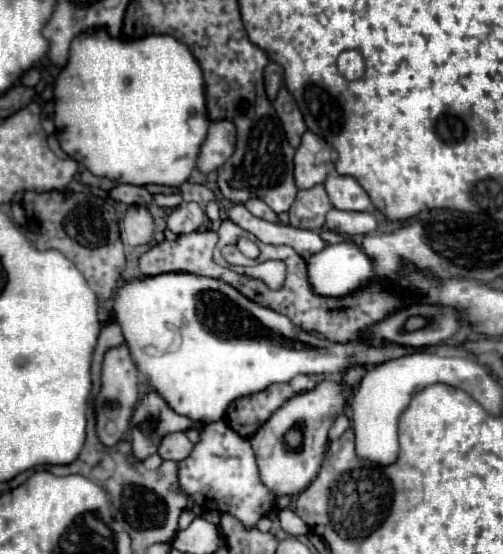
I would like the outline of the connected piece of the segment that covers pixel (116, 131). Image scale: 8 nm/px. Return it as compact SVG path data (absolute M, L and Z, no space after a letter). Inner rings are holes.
M103 27L85 31L85 35L73 39L69 61L55 85L55 129L61 149L93 175L137 187L179 187L197 165L209 123L201 67L185 43L171 35L147 35L123 41L111 37Z

